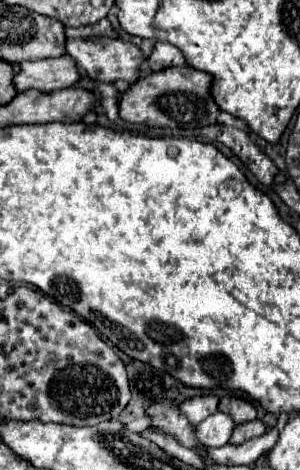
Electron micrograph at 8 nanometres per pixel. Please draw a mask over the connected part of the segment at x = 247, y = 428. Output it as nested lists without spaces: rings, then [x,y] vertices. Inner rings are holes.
[[[252,420],[252,422],[242,422],[236,426],[230,444],[244,444],[246,440],[252,440],[256,436],[262,436],[266,432],[266,426],[260,420]]]

